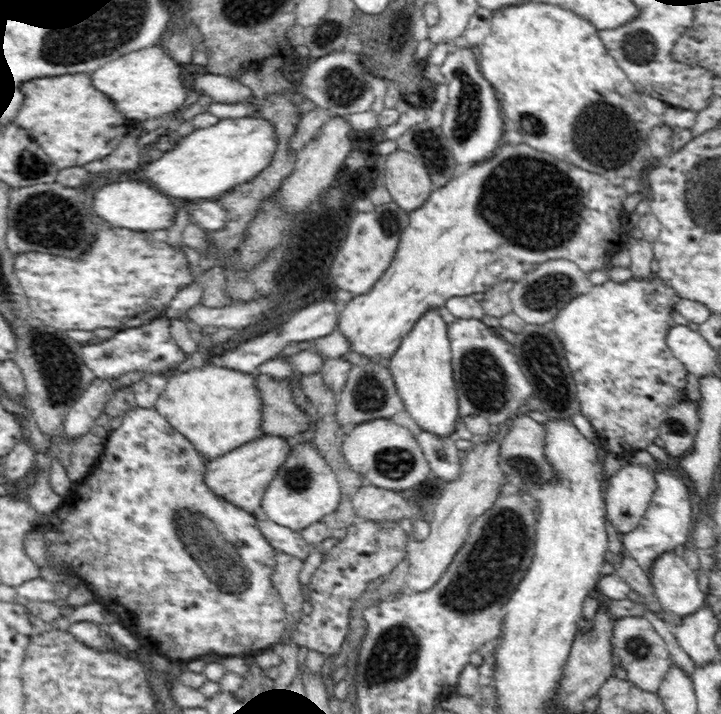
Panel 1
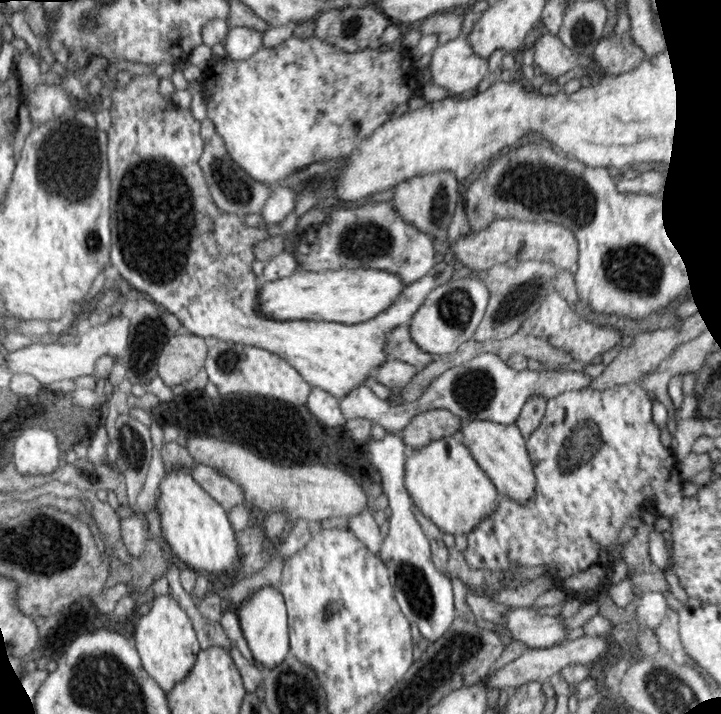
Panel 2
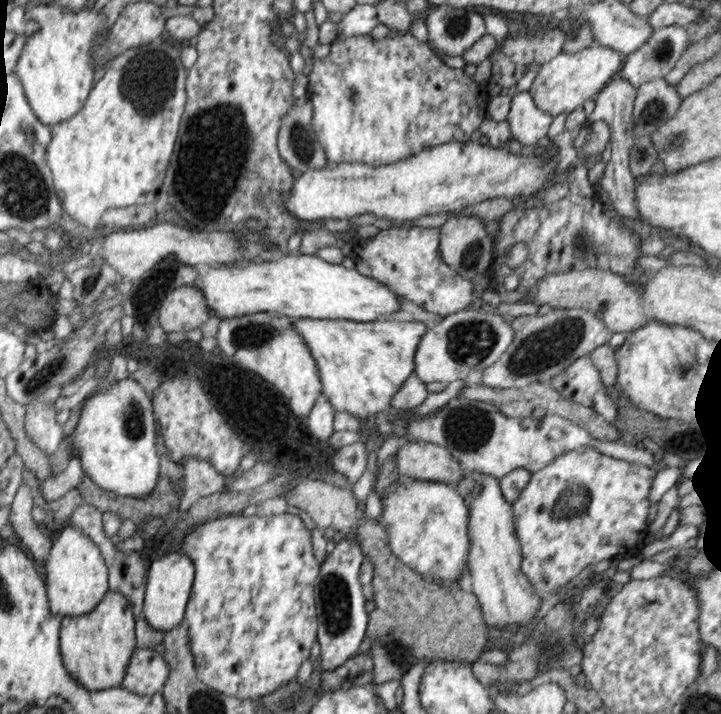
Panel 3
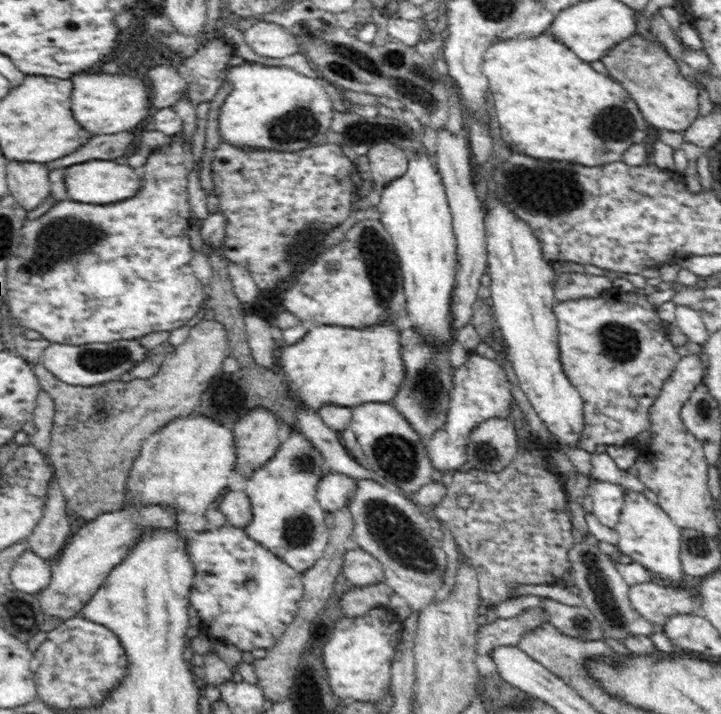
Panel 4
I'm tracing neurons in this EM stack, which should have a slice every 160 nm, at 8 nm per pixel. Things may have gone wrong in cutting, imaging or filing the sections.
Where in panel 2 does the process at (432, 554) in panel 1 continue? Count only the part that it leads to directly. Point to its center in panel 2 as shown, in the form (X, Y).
(502, 240)

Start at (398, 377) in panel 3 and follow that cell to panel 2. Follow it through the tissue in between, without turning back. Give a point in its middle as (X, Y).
(193, 258)

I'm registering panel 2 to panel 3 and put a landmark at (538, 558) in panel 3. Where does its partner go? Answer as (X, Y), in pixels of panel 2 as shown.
(577, 491)

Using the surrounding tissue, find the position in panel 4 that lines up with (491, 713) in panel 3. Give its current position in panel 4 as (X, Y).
(18, 521)

